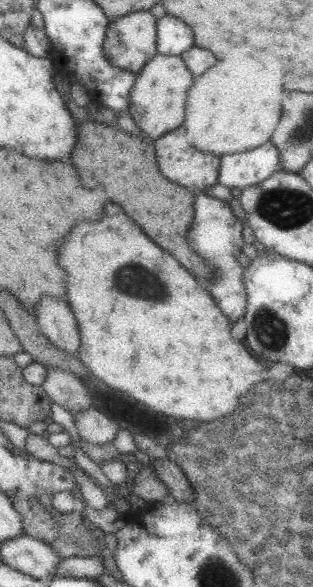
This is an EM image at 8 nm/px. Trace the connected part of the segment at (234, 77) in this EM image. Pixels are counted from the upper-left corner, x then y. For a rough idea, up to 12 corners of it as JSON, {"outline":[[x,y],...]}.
{"outline":[[219,60],[186,92],[185,140],[221,156],[270,140],[281,72]]}

